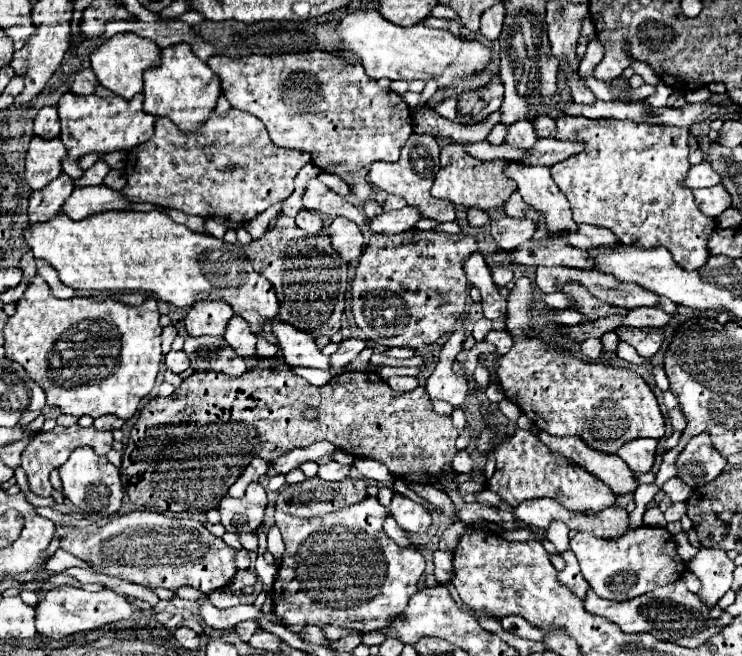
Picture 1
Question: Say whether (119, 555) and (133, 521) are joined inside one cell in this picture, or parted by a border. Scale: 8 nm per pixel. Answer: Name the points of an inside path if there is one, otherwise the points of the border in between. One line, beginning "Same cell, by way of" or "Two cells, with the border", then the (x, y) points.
Same cell, by way of (123, 538)

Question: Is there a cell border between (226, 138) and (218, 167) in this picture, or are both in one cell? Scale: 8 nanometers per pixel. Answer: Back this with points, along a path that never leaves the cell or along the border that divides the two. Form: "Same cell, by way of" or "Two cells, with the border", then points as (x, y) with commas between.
Same cell, by way of (219, 161)

